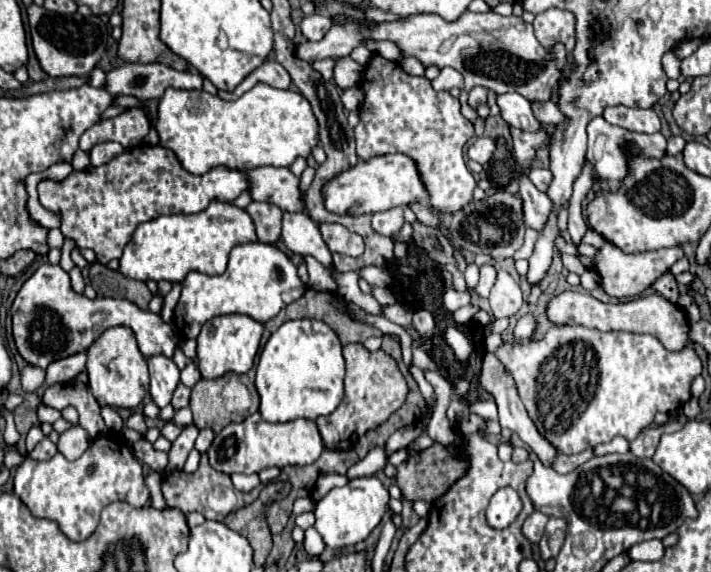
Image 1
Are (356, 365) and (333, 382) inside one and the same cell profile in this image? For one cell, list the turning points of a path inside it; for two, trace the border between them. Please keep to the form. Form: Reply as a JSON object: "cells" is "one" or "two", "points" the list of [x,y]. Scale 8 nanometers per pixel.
{"cells":"two","points":[[315,421],[319,416],[327,416],[327,414],[334,412],[343,399],[346,362],[343,358],[342,345]]}

